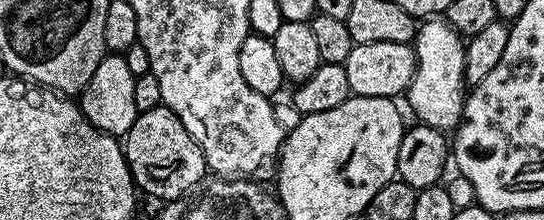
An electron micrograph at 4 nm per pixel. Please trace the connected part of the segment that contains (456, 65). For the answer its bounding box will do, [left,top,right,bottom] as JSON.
[407,19,465,131]

